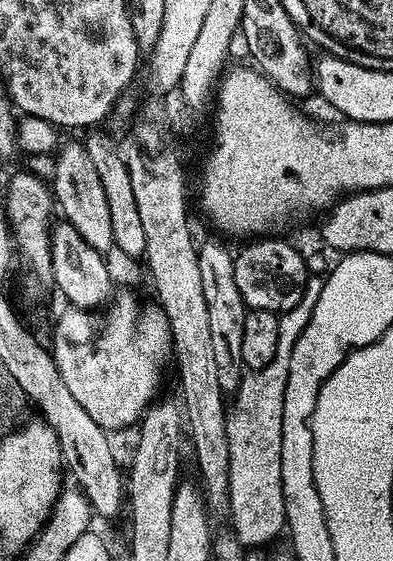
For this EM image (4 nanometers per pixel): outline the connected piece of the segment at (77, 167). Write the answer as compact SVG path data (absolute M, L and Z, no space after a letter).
M81 141L70 142L66 146L64 144L57 153L56 162L56 178L52 182L52 191L61 215L62 212L64 214L63 219L70 223L93 249L103 254L112 252L115 249L115 234L112 229L112 214L109 213L108 196L85 145Z

